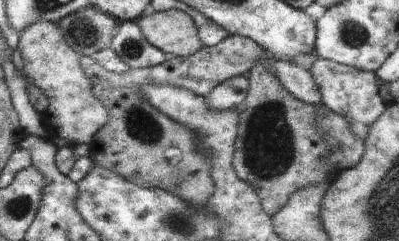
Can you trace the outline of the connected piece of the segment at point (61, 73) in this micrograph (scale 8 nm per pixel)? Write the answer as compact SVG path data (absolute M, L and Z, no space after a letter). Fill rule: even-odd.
M38 21L30 25L30 29L24 29L19 37L18 51L25 63L25 75L46 97L49 105L46 110L48 121L54 127L56 135L61 139L72 141L72 145L88 145L92 142L96 131L108 122L108 111L100 99L96 99L91 91L91 83L84 75L84 69L80 67L79 55L64 41L62 29L58 23L50 21Z

